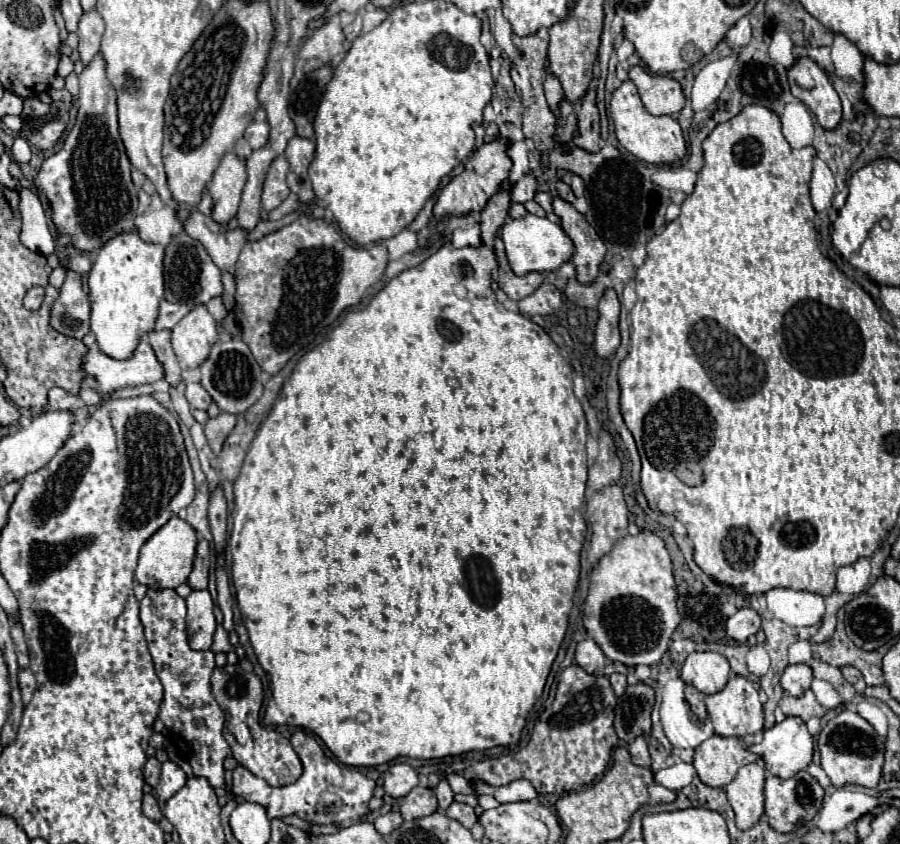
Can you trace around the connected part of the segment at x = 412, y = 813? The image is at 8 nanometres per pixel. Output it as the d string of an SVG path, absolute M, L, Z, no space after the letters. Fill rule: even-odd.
M417 785L409 795L399 801L399 811L405 821L421 819L437 811L437 797L433 789Z

